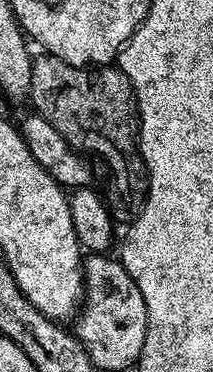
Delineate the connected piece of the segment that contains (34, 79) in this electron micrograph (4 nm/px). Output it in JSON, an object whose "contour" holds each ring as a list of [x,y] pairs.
{"contour":[[[40,54],[31,65],[31,93],[29,103],[34,110],[65,141],[84,156],[96,155],[105,166],[111,170],[111,188],[105,191],[105,202],[111,212],[112,219],[116,221],[130,221],[143,212],[147,200],[147,176],[143,166],[143,159],[139,156],[139,104],[135,101],[135,93],[131,89],[131,82],[124,71],[118,66],[104,65],[88,70],[86,67],[74,67],[61,61],[56,55]]]}

